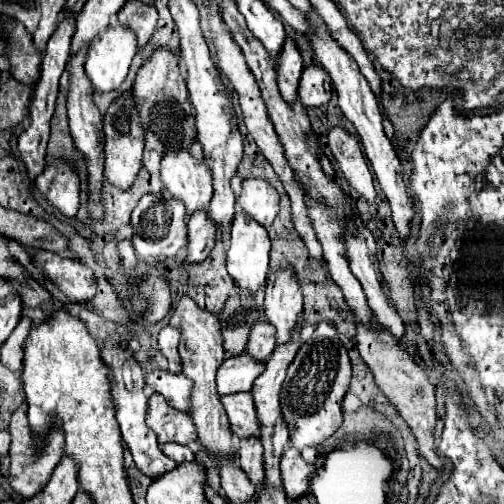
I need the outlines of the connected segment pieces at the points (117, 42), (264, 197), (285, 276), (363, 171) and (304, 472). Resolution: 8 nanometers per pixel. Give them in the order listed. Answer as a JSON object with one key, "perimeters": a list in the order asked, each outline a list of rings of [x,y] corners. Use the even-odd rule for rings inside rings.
{"perimeters":[[[[113,22],[91,44],[85,72],[97,92],[119,88],[129,72],[129,64],[137,52],[137,36],[131,28]]],[[[247,178],[243,182],[239,206],[267,228],[279,212],[279,192],[265,178]]],[[[281,268],[267,274],[265,290],[265,316],[267,322],[277,330],[277,344],[291,338],[303,312],[303,294],[299,280],[291,268]]],[[[343,126],[329,128],[327,136],[329,136],[329,148],[331,148],[341,172],[349,180],[351,188],[355,188],[369,202],[373,202],[375,200],[373,176],[371,176],[371,170],[363,156],[359,140],[353,134],[349,134]]],[[[287,448],[281,456],[281,476],[285,480],[285,492],[289,500],[301,498],[309,490],[313,476],[313,464],[307,464],[295,448]]]]}

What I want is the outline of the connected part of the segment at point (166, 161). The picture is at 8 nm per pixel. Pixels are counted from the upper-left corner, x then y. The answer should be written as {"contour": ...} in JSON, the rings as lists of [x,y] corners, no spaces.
{"contour":[[[197,140],[189,148],[177,148],[163,154],[161,180],[175,198],[185,202],[187,214],[207,210],[213,196],[213,178]]]}

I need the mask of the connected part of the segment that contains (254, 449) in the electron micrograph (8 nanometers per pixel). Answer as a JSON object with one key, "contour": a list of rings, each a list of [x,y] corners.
{"contour":[[[241,440],[239,448],[239,466],[245,470],[247,478],[261,486],[265,484],[265,468],[263,468],[263,446],[259,440]]]}

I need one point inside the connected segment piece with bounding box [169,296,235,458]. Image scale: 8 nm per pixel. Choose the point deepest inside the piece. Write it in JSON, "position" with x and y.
{"position":[201,349]}

